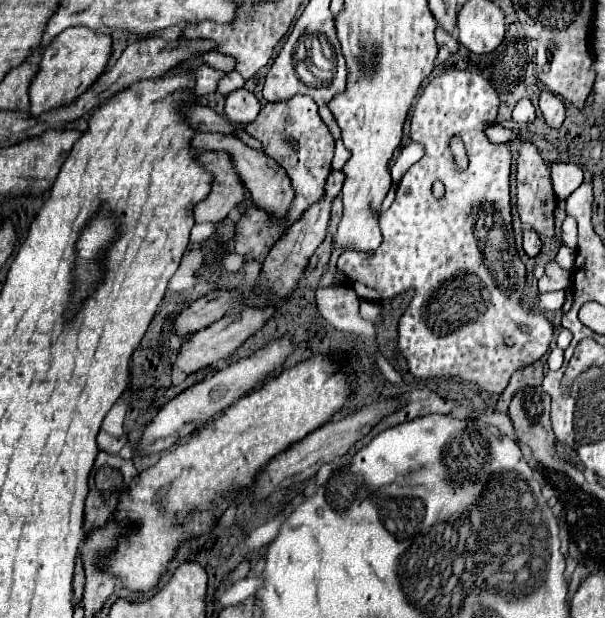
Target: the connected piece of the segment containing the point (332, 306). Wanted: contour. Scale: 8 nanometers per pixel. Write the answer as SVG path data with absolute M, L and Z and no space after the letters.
M347 283L317 289L315 303L317 303L317 309L323 315L323 319L327 319L339 331L375 339L375 325L361 319L359 297Z

